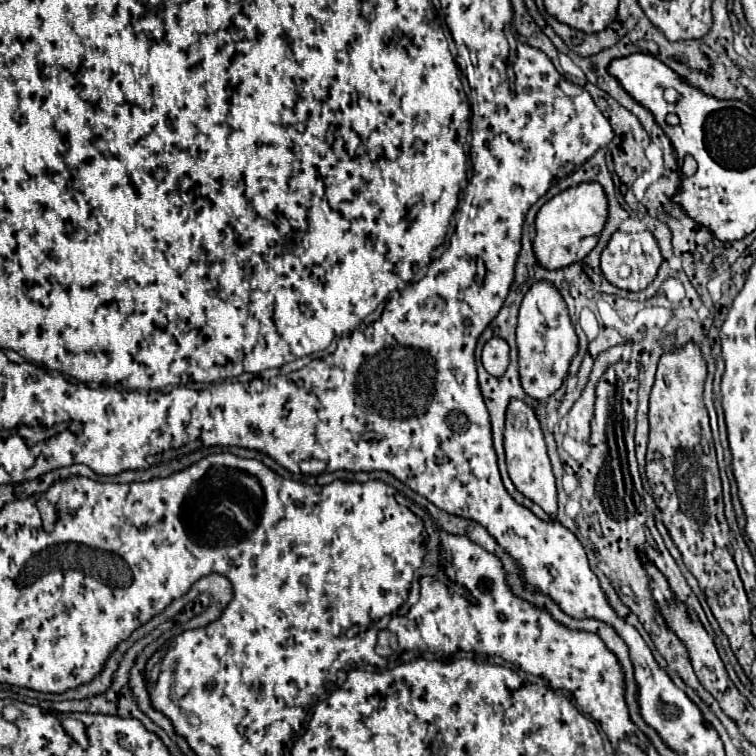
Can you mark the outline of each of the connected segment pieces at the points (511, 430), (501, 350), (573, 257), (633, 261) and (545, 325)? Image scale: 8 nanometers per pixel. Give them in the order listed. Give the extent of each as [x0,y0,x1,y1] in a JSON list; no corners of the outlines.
[[505,400,558,514],[481,338,509,378],[533,182,609,270],[601,230,663,292],[517,280,577,400]]

